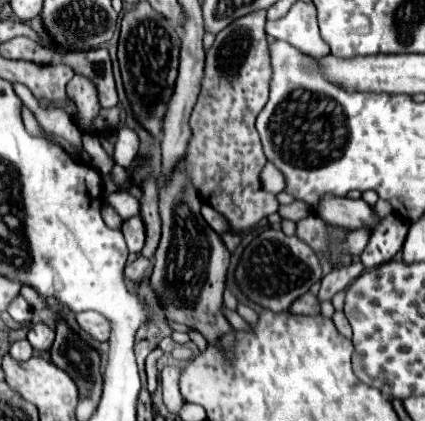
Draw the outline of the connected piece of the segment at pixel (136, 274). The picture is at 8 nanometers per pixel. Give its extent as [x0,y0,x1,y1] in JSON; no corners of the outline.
[126,257,150,281]

